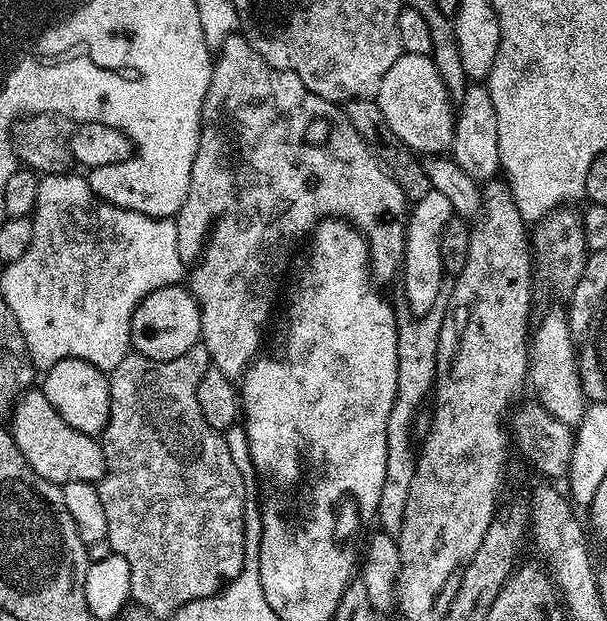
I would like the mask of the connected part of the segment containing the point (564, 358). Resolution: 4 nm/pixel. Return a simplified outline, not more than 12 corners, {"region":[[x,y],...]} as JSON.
{"region":[[546,311],[528,340],[529,386],[574,429],[588,400],[567,312]]}

